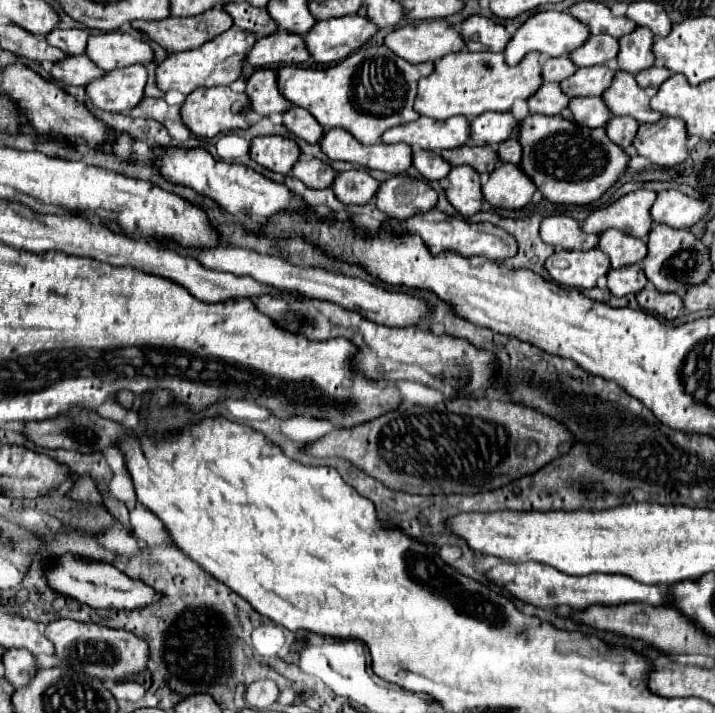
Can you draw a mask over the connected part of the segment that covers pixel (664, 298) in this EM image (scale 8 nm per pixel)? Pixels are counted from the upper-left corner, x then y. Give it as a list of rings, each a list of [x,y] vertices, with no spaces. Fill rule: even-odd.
[[[651,286],[643,288],[637,294],[637,302],[639,302],[639,306],[643,310],[659,314],[665,320],[677,318],[679,310],[683,308],[683,302],[681,302],[681,298],[677,294],[673,294],[673,292],[659,292],[659,290],[651,288]]]

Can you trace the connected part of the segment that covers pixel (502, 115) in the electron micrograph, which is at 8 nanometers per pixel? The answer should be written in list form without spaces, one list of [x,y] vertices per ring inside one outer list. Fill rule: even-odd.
[[[483,112],[469,122],[471,146],[497,146],[517,134],[517,120],[509,112]]]

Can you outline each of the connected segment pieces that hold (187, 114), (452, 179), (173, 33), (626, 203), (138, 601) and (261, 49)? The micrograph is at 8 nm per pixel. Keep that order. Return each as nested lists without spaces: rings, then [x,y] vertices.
[[[211,86],[211,88],[195,88],[191,94],[187,94],[181,106],[181,118],[183,118],[183,124],[195,136],[213,138],[221,132],[249,128],[249,122],[245,120],[247,110],[249,110],[249,100],[245,94],[233,92],[229,86]]]
[[[453,166],[447,180],[449,186],[445,188],[445,196],[449,204],[465,218],[477,214],[483,204],[481,176],[471,166]]]
[[[211,8],[191,18],[167,16],[155,22],[133,20],[131,24],[135,26],[135,30],[147,34],[153,42],[157,42],[167,52],[181,52],[181,50],[199,48],[219,32],[231,28],[233,20],[225,10]]]
[[[635,190],[621,196],[611,206],[599,208],[591,212],[583,222],[581,230],[587,234],[601,234],[607,228],[617,228],[629,236],[643,238],[651,230],[649,208],[655,202],[655,192],[651,190]]]
[[[65,554],[57,562],[57,566],[47,572],[47,582],[53,590],[57,590],[65,596],[71,596],[83,604],[89,604],[93,608],[125,608],[125,610],[131,610],[131,608],[141,608],[141,606],[147,606],[147,604],[159,600],[159,594],[153,592],[153,588],[149,588],[141,580],[131,580],[129,576],[125,576],[123,572],[113,568],[111,564],[85,562],[85,560],[73,558],[71,554]]]
[[[273,32],[259,38],[247,54],[251,66],[277,66],[277,64],[301,64],[309,60],[307,48],[303,48],[303,38],[287,32]]]

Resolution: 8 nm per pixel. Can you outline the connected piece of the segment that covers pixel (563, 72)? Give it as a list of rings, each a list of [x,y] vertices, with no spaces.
[[[561,56],[561,58],[547,58],[543,62],[543,80],[545,82],[561,82],[565,80],[567,76],[571,76],[573,72],[577,70],[577,66],[567,58],[567,56]]]

